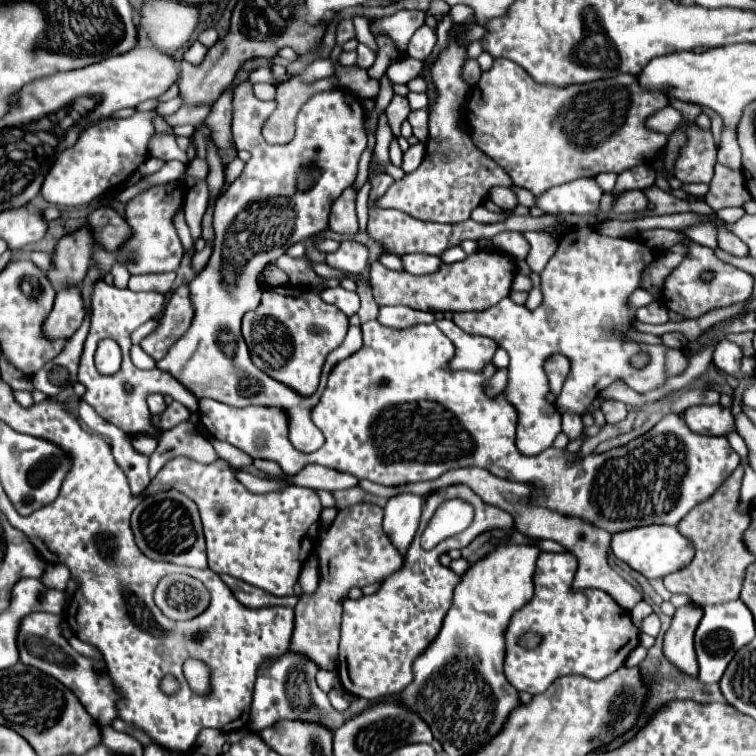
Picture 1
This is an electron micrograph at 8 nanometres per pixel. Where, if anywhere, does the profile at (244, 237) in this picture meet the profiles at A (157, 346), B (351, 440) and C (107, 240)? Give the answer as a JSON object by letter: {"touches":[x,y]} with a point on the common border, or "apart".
{"A":{"touches":[190,324]},"B":{"touches":[287,413]},"C":"apart"}

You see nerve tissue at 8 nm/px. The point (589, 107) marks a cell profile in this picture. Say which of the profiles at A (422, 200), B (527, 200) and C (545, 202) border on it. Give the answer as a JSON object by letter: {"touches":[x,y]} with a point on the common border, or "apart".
{"A":{"touches":[491,158]},"B":{"touches":[525,188]},"C":{"touches":[565,183]}}

